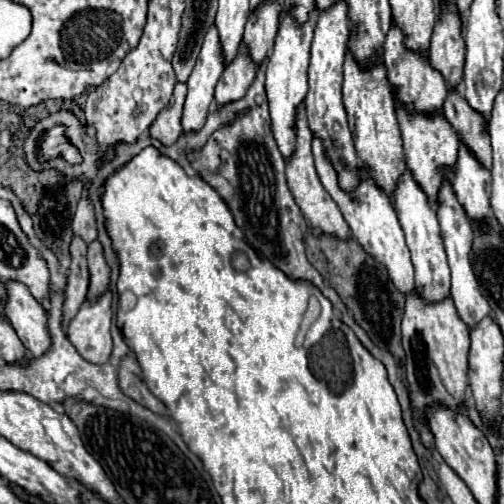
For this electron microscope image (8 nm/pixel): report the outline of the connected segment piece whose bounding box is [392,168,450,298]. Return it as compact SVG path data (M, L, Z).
M406 168L404 174L398 178L396 188L392 192L394 208L398 212L400 226L406 236L408 250L412 254L412 264L416 268L416 286L426 294L426 298L438 298L438 294L448 294L450 292L450 270L446 266L446 252L440 236L440 226L438 226L438 216L434 206L428 202L428 196L420 188L420 184L414 180L412 172Z

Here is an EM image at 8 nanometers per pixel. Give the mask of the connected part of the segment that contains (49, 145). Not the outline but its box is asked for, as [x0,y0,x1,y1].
[38,124,82,164]

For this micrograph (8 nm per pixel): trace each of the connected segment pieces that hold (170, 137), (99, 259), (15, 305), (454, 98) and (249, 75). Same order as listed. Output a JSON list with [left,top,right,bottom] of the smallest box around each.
[[150,82,186,146],[86,240,110,300],[2,280,50,356],[444,86,492,168],[216,42,256,104]]

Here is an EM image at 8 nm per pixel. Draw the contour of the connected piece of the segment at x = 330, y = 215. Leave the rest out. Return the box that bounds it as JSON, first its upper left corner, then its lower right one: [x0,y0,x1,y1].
[286,104,350,238]

